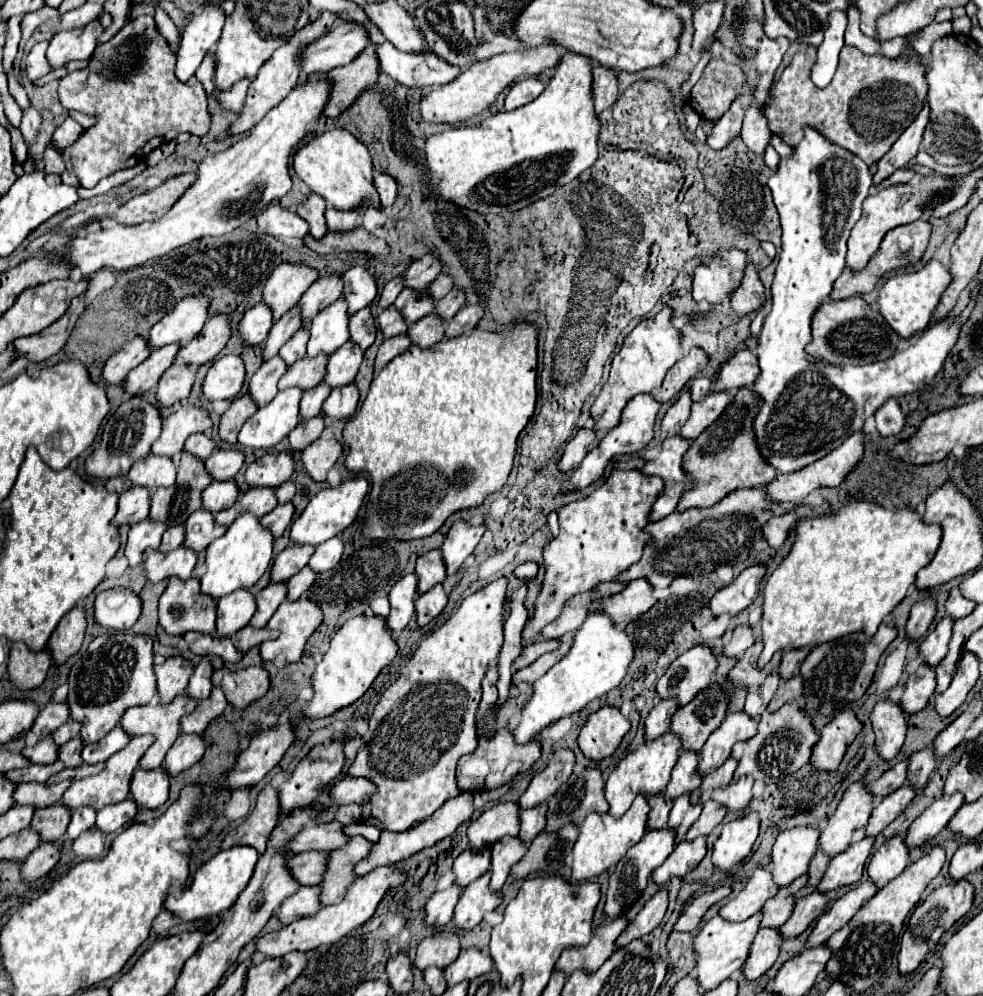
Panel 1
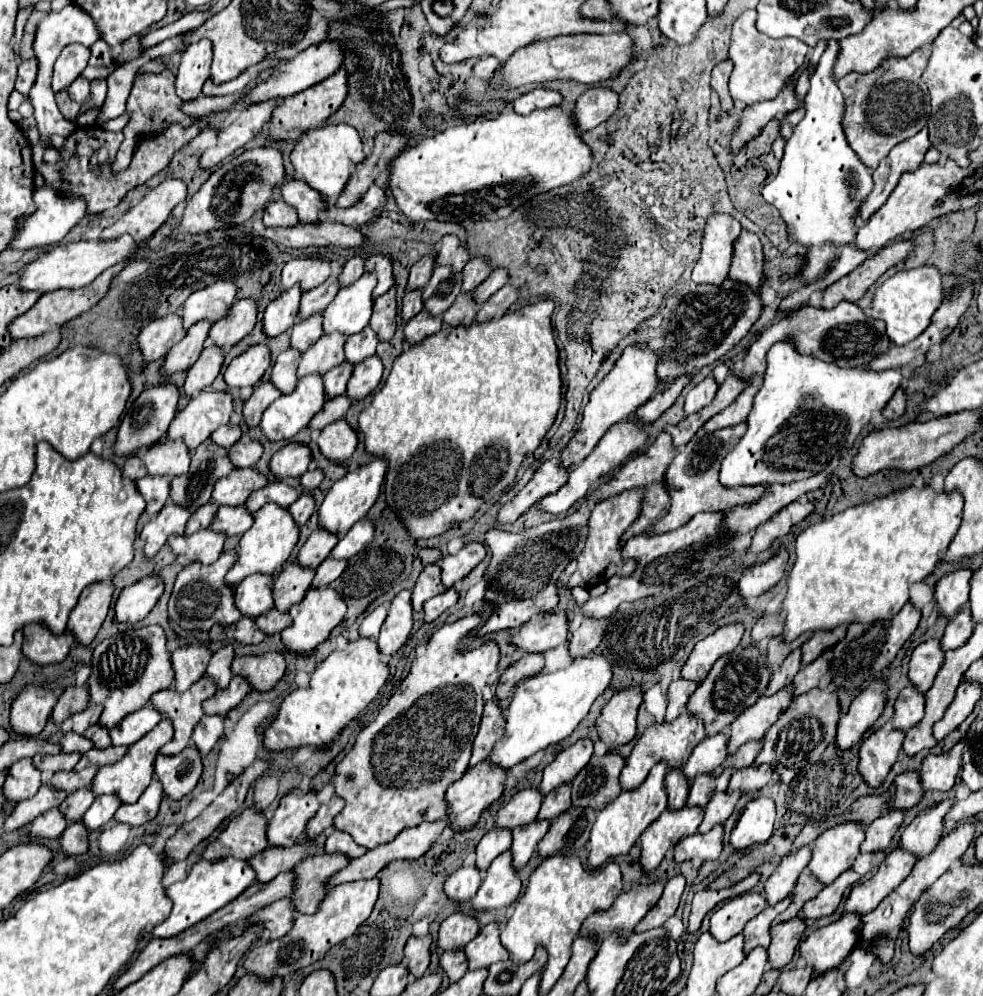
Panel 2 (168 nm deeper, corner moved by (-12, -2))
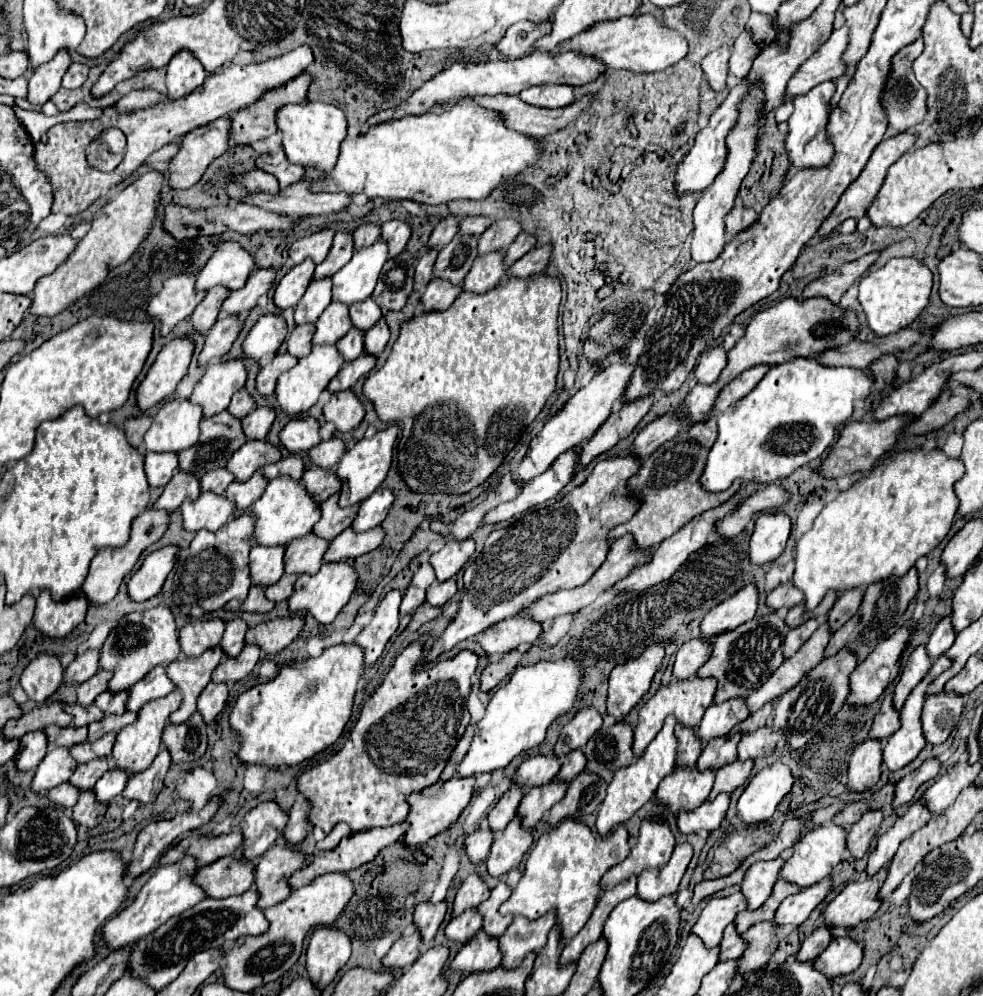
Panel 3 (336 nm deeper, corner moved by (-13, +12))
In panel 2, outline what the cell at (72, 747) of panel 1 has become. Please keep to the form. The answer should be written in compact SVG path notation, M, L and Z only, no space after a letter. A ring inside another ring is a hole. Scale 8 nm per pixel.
M93 724L87 732L85 732L87 738L91 738L95 742L95 748L109 748L111 746L111 736L109 736L109 730L103 728L101 724Z

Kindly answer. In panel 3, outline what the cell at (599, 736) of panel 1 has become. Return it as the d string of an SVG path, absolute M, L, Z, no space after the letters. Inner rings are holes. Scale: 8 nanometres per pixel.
M650 646L636 660L630 660L622 666L616 666L610 672L610 690L606 708L608 714L622 722L630 710L640 702L640 698L648 692L652 676L656 674L660 662L664 658L662 646Z

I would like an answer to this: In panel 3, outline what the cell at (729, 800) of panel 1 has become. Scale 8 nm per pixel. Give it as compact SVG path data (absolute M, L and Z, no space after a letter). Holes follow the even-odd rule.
M764 726L752 734L744 734L738 744L738 760L756 760L770 756L776 750L778 740L782 738L780 732L772 732L772 728Z

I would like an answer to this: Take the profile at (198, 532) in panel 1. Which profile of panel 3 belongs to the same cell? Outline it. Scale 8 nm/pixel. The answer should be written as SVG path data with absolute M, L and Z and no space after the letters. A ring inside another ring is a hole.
M256 472L248 482L232 482L226 488L226 498L232 500L238 510L246 512L262 496L266 484L268 484L268 480L260 472Z

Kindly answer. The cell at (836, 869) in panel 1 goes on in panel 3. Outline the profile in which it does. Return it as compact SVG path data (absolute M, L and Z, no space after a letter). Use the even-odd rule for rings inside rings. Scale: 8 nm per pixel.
M828 878L828 880L822 880L820 884L814 884L812 888L804 888L802 892L788 896L776 910L774 922L778 926L802 924L810 916L810 912L826 900L826 896L832 892L832 886L834 886L834 880Z

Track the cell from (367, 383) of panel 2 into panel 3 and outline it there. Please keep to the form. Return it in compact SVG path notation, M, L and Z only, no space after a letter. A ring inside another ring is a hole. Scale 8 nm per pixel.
M380 318L380 322L364 334L364 352L370 356L378 356L386 348L388 338L390 338L388 326L386 326L384 318Z

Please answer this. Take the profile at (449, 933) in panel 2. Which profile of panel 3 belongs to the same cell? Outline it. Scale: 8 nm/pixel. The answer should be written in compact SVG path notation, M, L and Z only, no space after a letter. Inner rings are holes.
M476 874L468 876L468 878L462 882L462 886L458 888L458 892L456 892L452 916L460 916L462 912L480 906L488 896L490 896L490 890L486 888L486 884L484 884Z

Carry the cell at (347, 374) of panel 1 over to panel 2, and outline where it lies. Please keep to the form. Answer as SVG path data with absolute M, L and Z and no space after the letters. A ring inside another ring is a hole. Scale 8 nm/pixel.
M367 326L365 330L353 334L347 338L345 342L345 356L347 356L347 362L351 364L359 364L363 358L375 354L375 348L377 348L379 340L377 340L377 334L371 330L371 326Z

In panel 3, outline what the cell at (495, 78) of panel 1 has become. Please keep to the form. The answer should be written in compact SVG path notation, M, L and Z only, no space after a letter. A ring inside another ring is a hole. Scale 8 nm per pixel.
M644 14L594 24L592 28L576 34L572 40L566 40L566 44L560 44L560 48L556 48L556 54L560 52L576 52L580 56L592 56L600 60L608 70L624 68L632 72L658 72L682 60L688 54L688 42L680 32L664 26L652 14Z

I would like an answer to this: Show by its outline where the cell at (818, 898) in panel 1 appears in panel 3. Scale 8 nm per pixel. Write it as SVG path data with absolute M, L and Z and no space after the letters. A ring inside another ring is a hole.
M772 920L754 924L742 936L748 942L748 948L740 958L738 972L746 972L746 970L754 972L754 970L764 968L780 944L776 924Z

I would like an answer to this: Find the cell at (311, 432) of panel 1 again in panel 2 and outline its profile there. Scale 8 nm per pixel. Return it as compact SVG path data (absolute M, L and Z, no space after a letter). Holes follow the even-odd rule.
M347 394L329 398L329 400L325 402L323 410L319 410L319 412L313 416L313 420L309 422L309 428L311 428L313 432L323 430L323 426L327 426L327 424L331 424L331 422L343 418L349 406L351 406L351 398L349 398Z

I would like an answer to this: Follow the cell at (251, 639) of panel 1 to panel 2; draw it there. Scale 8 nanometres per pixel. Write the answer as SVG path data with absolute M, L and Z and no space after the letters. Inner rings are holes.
M269 610L269 612L261 614L255 622L257 622L257 626L259 626L265 634L273 634L273 632L281 632L283 628L291 626L291 616L289 616L289 612Z

